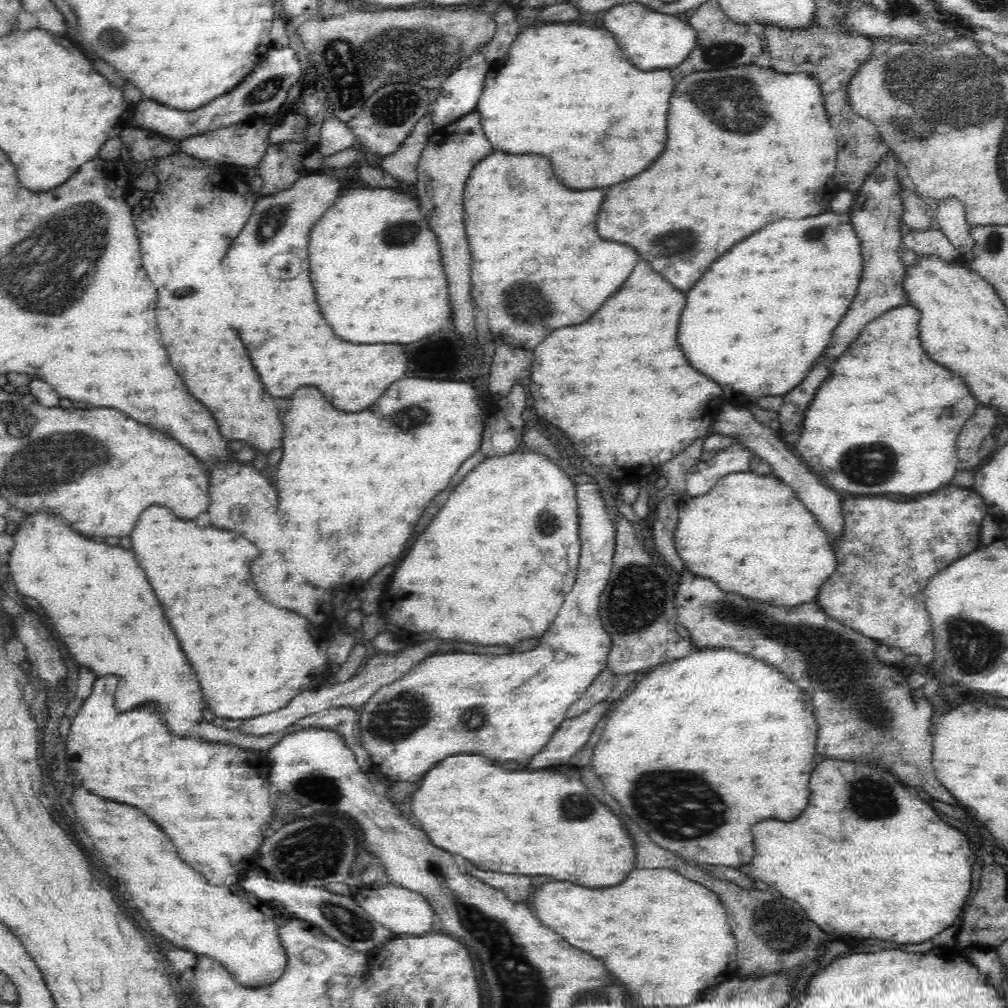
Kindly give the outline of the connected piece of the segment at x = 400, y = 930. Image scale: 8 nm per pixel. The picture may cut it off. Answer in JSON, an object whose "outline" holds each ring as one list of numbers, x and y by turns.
{"outline":[[392,884,382,888,362,888,355,890,352,898,361,906,376,922,385,926,396,935,422,936,425,933,438,929,437,920,430,909,426,899,407,888,397,887]]}

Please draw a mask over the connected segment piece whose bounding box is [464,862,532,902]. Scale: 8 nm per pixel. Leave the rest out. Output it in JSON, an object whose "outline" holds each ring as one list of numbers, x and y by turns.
{"outline":[[464,862,466,864,466,872,480,878,483,883,498,889,510,898,510,902,522,902,530,896,532,886,530,886,530,878,526,876,518,876,518,874,498,874,498,872,484,872,478,870,472,862]]}

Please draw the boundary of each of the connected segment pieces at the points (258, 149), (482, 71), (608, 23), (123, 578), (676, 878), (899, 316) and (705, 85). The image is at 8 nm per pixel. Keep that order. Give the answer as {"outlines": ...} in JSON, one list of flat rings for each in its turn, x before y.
{"outlines":[[[254,116,242,119,230,126,215,127,214,130,208,130,204,134,181,139,177,152,201,161,216,160,216,162,232,167,256,168,268,149,266,148,266,132,268,130,270,130,269,120]],[[480,50,461,62,458,70,454,71,443,82,438,92,433,96,432,105,429,110,432,129,441,129,446,125,456,122,457,119,469,115,470,112,475,110,484,88,486,74,490,67,491,64,486,61]],[[622,4,608,10,604,16,604,26,614,34,628,60,644,72,674,68,687,61,696,46,696,32,688,24,666,14,656,14,640,4]],[[44,513,25,515,17,531,11,536,14,548,10,551,10,574,20,594,36,598,42,608,46,610,48,622,56,630,58,638,68,646,72,660,78,664,86,664,94,674,120,674,120,690,126,692,126,682,136,684,134,690,130,688,126,694,116,694,116,710,130,712,138,706,154,704,160,710,160,717,166,720,163,724,168,726,172,734,178,738,190,736,192,729,196,730,202,718,202,690,196,680,194,670,186,662,174,632,170,630,162,608,142,574,142,568,136,564,134,554,130,550,118,546,106,546,106,542,92,542,74,530,64,528,66,524,60,518,48,516]],[[632,870,622,884,602,890,588,890,570,882,548,882,534,890,532,906,537,919,574,948,602,960,604,968,634,992,638,1006,686,1006,698,1000,702,990,735,974,730,962,736,960,736,940,718,896,674,870]],[[908,304,889,310,874,319,874,322,870,322,870,326,866,326,866,330,862,330,862,336,856,338,854,344,850,344,850,350,846,350,846,354,842,354,842,358,838,358,838,362,834,362,834,376,830,376,824,382,824,386,818,390,818,394,814,395,814,402,810,401,799,435,800,440,792,440,794,442,792,446,796,446,794,451,809,470,816,470,818,474,822,474,832,488,844,490,844,492,839,492,842,495,846,492,860,494,860,497,876,497,876,494,878,497,886,496,886,494,888,496,891,494,904,494,904,496,926,494,926,492,934,492,940,486,948,484,948,480,952,480,952,476,956,474,956,466,958,466,956,438,958,438,958,432,962,430,962,424,974,414,974,410,976,410,976,400,972,398,964,380,960,376,956,376,954,372,950,372,948,368,928,360,928,356,922,350,920,340,918,340,918,310]],[[758,64,690,74,680,80,670,98,666,150,646,172,608,188,598,214,598,234,604,240,632,246,676,290,686,292,714,258,762,226,780,218,794,220,828,212,828,204,839,191,834,184,836,158,836,137,822,104,818,81,808,75,780,74]]]}

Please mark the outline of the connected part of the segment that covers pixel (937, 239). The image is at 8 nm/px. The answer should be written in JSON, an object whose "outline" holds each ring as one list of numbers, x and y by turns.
{"outline":[[931,222,930,227,922,230,912,229,902,235,902,247,914,250,917,255,936,254,946,262,953,262,958,258,956,247,944,236,938,224]]}

